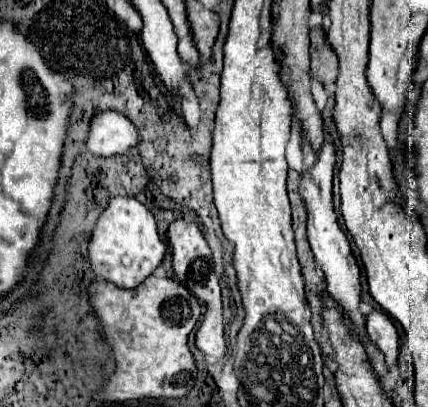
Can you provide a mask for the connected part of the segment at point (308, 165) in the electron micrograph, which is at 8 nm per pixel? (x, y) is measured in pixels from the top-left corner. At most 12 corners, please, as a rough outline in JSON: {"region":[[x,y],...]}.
{"region":[[301,135],[299,195],[327,289],[367,343],[383,381],[387,365],[359,313],[359,267],[333,211],[331,137],[315,151]]}

